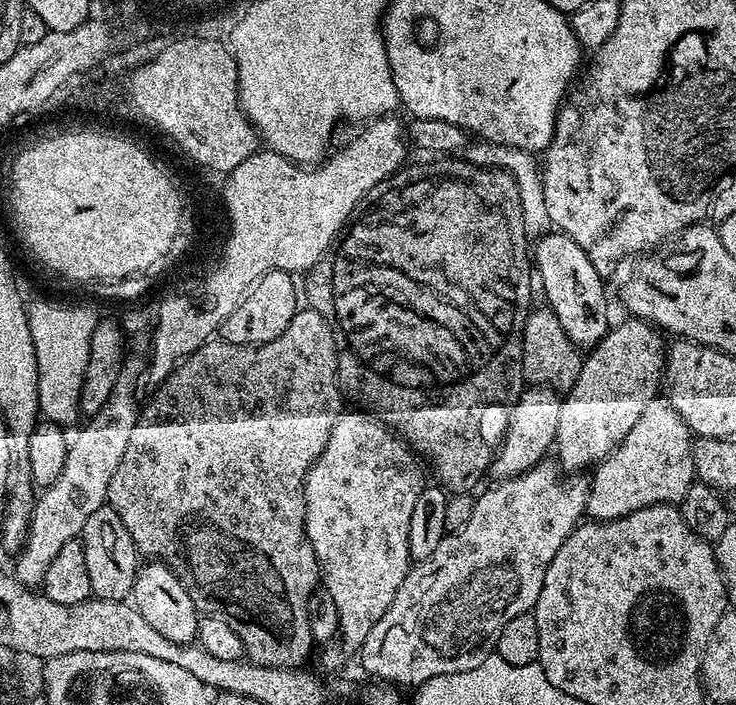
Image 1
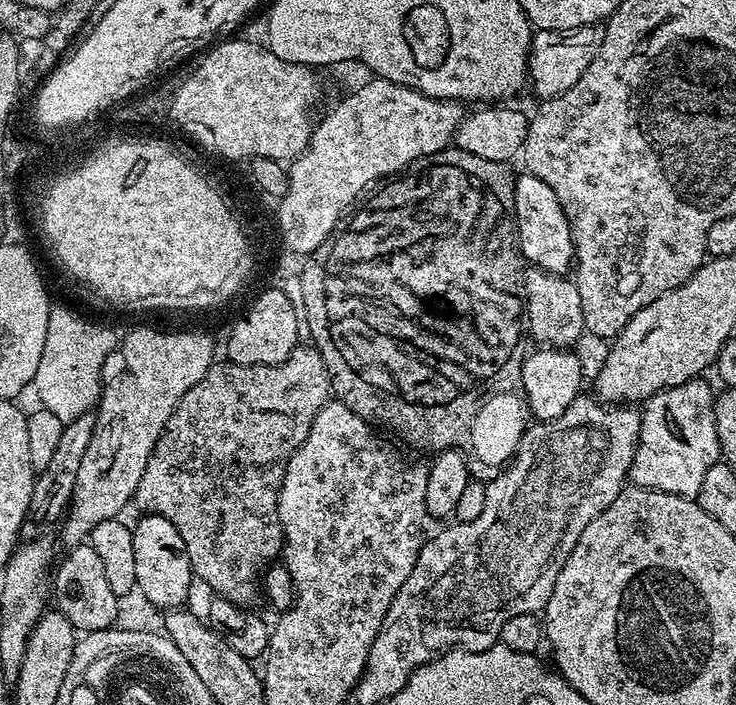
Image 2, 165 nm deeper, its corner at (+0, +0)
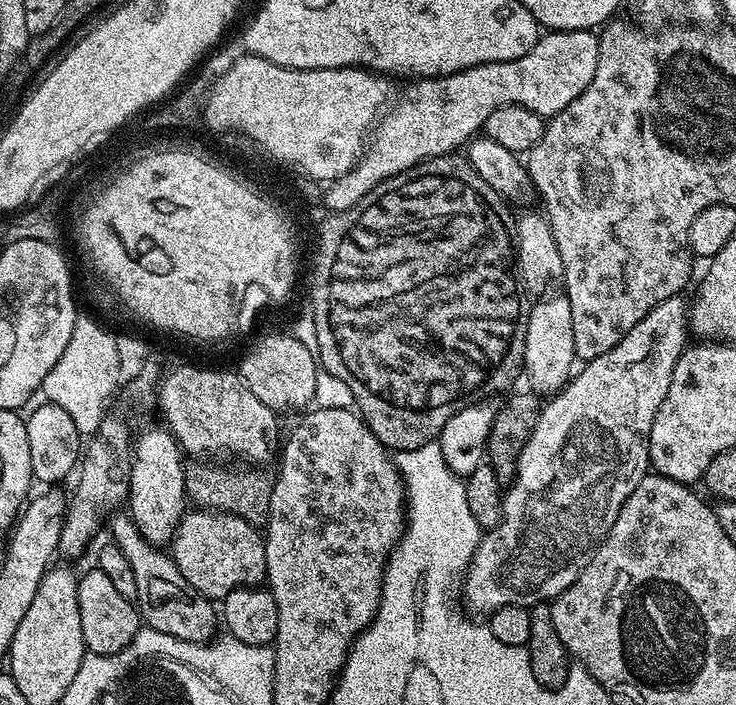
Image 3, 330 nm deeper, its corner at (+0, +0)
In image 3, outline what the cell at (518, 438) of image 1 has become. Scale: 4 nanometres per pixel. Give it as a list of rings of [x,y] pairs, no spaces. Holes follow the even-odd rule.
[[[563,294],[545,295],[532,309],[527,309],[526,323],[524,329],[526,330],[526,338],[524,339],[524,363],[522,365],[523,371],[528,372],[528,376],[532,379],[532,384],[540,392],[548,392],[547,394],[555,394],[568,383],[570,377],[573,375],[574,367],[577,363],[576,351],[574,350],[574,322],[570,318],[570,302],[568,297]]]

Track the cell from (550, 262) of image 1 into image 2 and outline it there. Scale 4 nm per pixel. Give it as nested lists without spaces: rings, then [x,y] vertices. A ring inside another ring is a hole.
[[[531,174],[523,175],[515,177],[516,185],[514,186],[516,239],[520,241],[521,257],[529,265],[540,268],[543,272],[563,276],[573,267],[576,254],[570,222],[558,202],[558,194],[554,194],[554,190],[550,190],[550,186],[546,186],[546,182],[542,182],[542,178]]]

